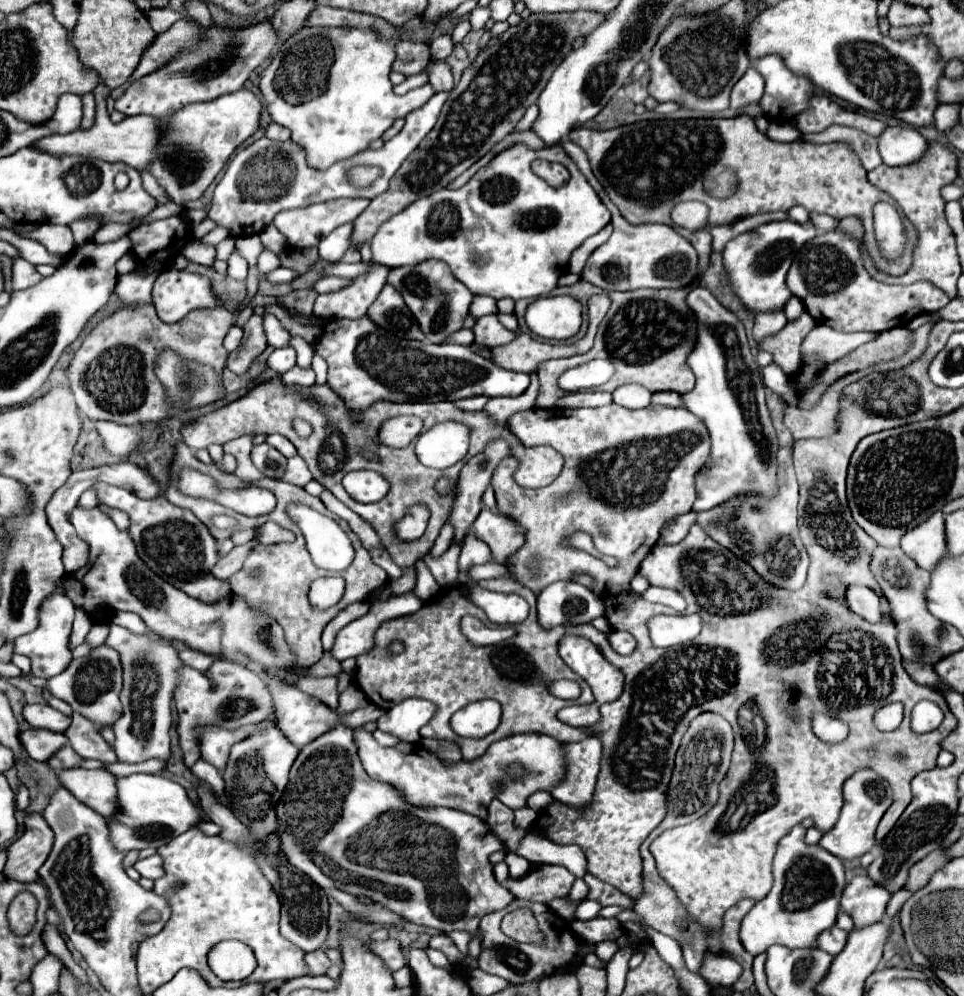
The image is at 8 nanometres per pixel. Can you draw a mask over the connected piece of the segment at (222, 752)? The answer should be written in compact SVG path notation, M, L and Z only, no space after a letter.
M251 723L247 727L239 727L235 731L227 731L221 727L199 727L199 749L201 749L201 759L211 763L219 773L223 773L223 767L227 767L227 755L231 747L247 735L255 735L259 731L265 731L267 723Z

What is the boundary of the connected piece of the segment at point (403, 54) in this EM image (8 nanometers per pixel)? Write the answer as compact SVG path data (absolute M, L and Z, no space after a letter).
M399 41L397 43L397 61L393 71L399 71L403 75L419 73L427 67L431 55L429 45L425 43L411 43L411 41Z

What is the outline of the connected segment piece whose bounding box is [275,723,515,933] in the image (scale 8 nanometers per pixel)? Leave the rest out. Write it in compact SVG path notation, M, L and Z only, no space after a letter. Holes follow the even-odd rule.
M339 723L339 727L333 727L331 731L327 731L327 735L321 735L319 739L311 741L307 747L303 747L291 767L289 773L289 785L285 787L279 803L277 803L277 827L275 827L275 835L279 837L279 847L281 851L287 855L287 861L297 867L299 871L303 871L305 875L309 875L319 887L327 889L327 887L337 887L341 891L347 891L351 895L367 895L369 899L375 899L375 903L391 909L393 913L403 915L407 921L423 925L423 927L433 927L439 929L443 933L449 931L457 931L457 929L465 929L469 933L475 933L475 929L479 927L479 921L483 915L491 913L491 911L499 911L505 909L515 895L509 889L503 889L495 877L493 877L493 865L489 863L489 855L503 849L503 841L497 835L491 835L491 829L481 823L481 819L475 819L463 811L455 811L455 809L445 809L445 807L413 807L409 803L405 803L395 789L391 789L385 783L373 781L365 775L365 769L361 767L361 761L358 755L357 745L355 745L355 731L343 723ZM363 835L363 847L351 847L351 839Z

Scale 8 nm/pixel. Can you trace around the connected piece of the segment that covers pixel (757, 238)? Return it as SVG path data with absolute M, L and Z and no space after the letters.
M773 221L759 225L753 231L741 233L735 239L731 239L723 249L723 267L731 285L731 291L741 301L741 305L751 313L773 313L781 311L787 301L793 297L789 287L785 285L787 269L803 243L813 239L815 227L801 225L795 221Z

